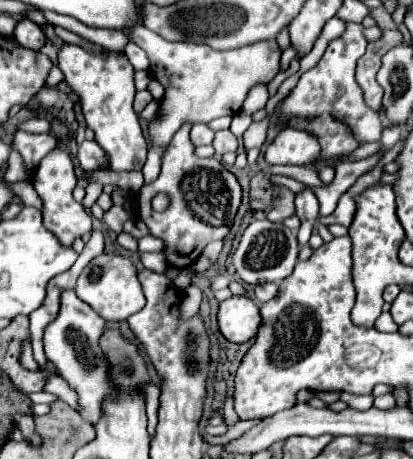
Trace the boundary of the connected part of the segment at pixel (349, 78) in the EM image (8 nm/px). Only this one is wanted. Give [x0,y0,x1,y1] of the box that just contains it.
[279,23,381,143]

